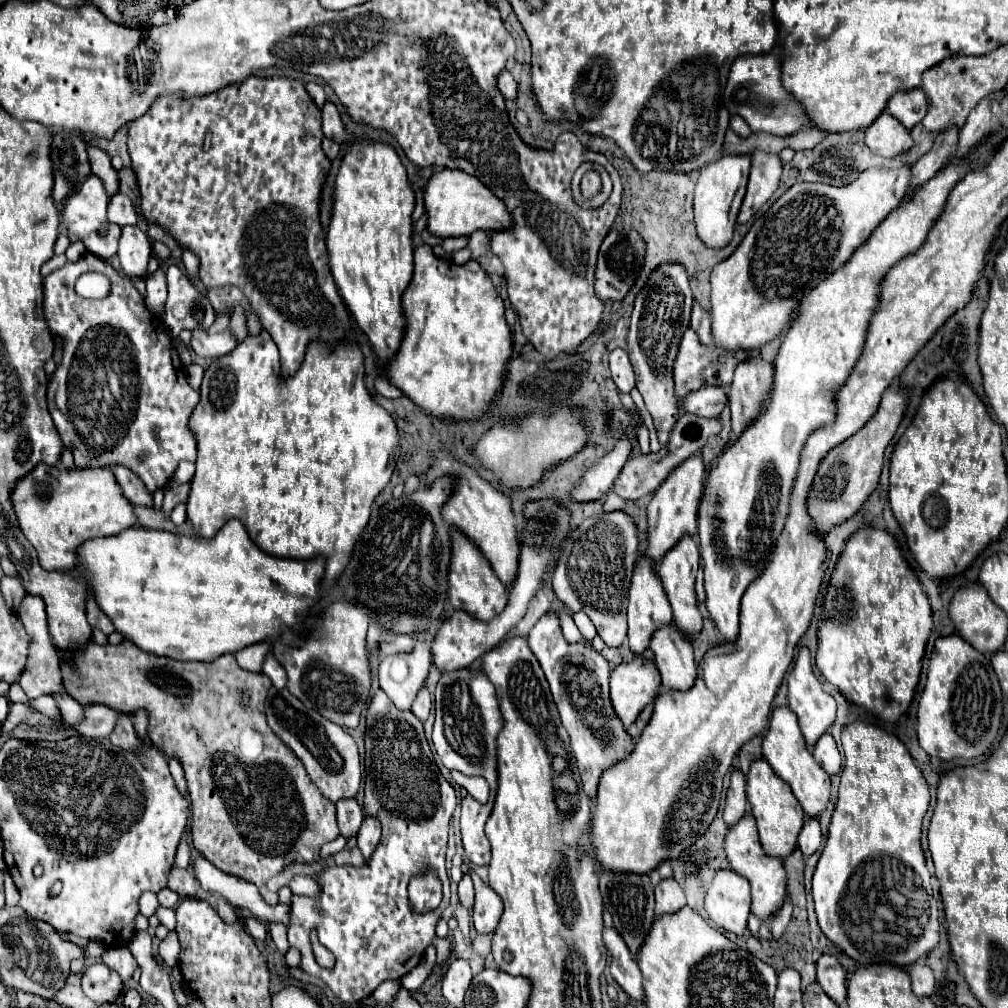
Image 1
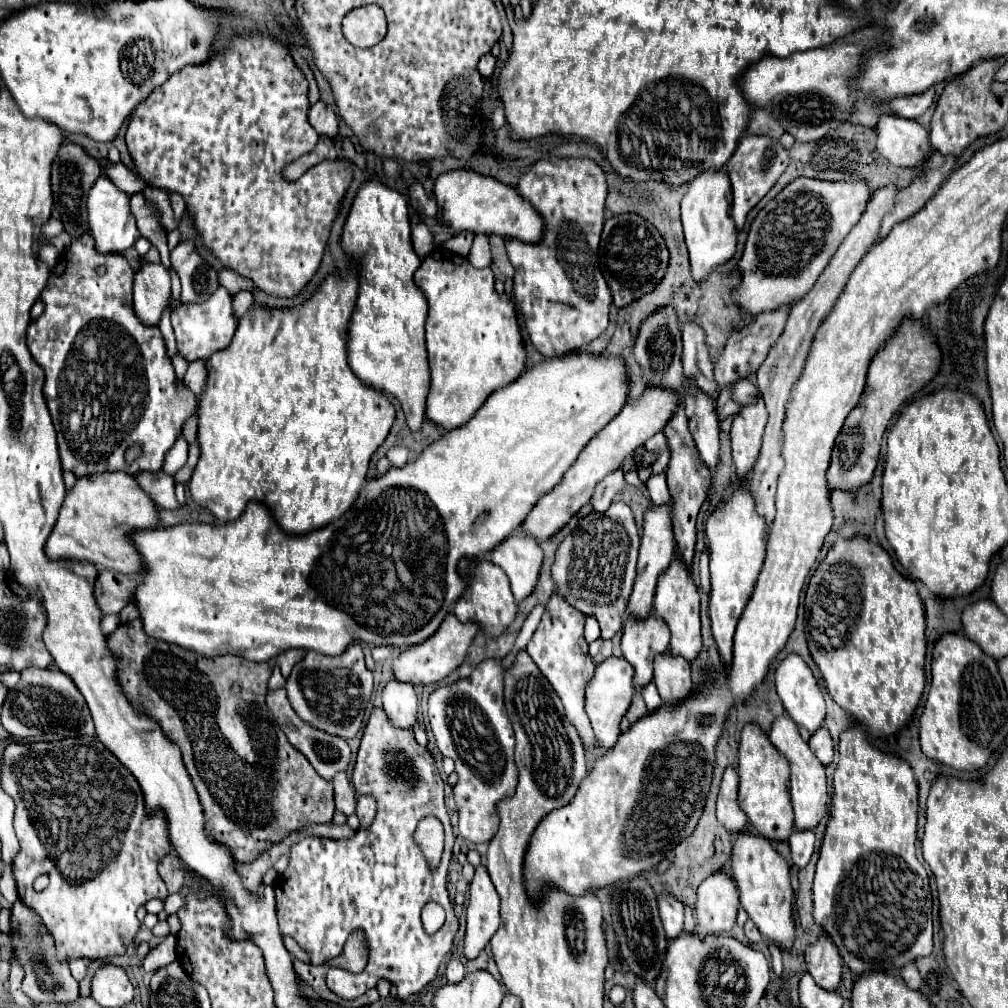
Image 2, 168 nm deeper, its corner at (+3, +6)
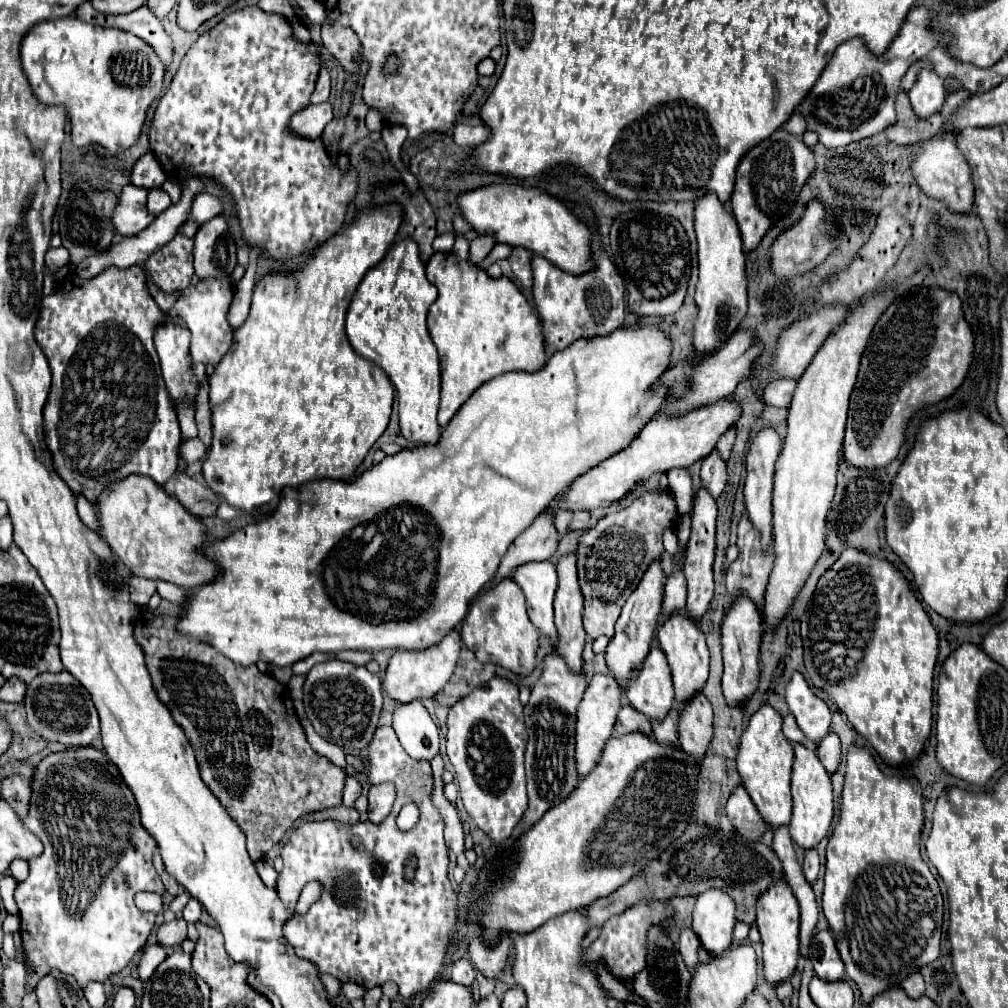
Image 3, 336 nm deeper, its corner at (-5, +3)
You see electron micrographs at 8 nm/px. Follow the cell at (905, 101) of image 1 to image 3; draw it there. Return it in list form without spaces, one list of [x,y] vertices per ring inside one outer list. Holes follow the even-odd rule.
[[[924,64],[920,68],[918,78],[912,90],[908,92],[908,98],[914,114],[922,120],[940,110],[946,98],[946,90],[944,90],[944,80],[932,70],[932,64]]]

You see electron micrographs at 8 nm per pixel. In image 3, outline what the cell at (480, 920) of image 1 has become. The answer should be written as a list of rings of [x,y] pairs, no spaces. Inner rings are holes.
[[[476,936],[470,944],[470,962],[476,970],[480,970],[488,980],[502,982],[504,966],[510,954],[510,938],[502,938],[496,948],[488,948],[480,942],[482,938]]]

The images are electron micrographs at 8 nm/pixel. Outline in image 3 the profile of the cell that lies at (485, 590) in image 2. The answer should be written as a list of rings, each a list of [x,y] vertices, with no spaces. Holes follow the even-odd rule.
[[[506,578],[494,588],[484,590],[480,598],[470,604],[470,612],[462,622],[462,642],[482,664],[494,662],[496,666],[502,666],[522,678],[532,674],[536,668],[538,632],[526,616],[524,594],[516,582]]]

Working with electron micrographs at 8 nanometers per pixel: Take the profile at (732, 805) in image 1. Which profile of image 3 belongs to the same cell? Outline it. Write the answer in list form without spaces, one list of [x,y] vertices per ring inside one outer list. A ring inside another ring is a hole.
[[[738,786],[736,792],[732,792],[732,796],[728,798],[726,816],[736,828],[736,832],[746,840],[760,840],[766,832],[764,818],[758,814],[756,806],[752,804],[748,792],[742,786]]]

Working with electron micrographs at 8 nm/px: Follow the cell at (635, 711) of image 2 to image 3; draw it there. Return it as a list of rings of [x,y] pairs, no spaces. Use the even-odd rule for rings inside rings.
[[[624,704],[618,712],[618,718],[616,718],[616,734],[622,736],[622,734],[630,734],[630,732],[642,732],[646,736],[652,736],[652,726],[650,726],[650,720],[646,716],[642,716],[640,712],[632,710],[628,704]]]

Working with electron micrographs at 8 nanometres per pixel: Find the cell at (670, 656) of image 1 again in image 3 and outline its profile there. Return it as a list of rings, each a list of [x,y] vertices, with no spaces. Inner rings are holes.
[[[698,694],[694,700],[690,700],[682,708],[682,714],[680,714],[680,742],[682,742],[684,752],[688,752],[696,760],[696,766],[702,764],[702,760],[706,756],[706,750],[708,750],[708,744],[712,742],[712,718],[714,718],[712,706],[710,706],[710,702],[706,700],[704,694]]]

